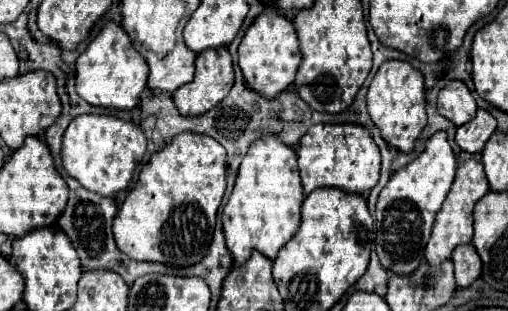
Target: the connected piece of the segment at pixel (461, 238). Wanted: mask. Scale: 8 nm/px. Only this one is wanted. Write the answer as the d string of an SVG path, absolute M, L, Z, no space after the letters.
M467 160L463 164L457 166L457 174L453 180L453 186L441 206L441 210L435 216L435 224L433 224L433 232L431 238L427 242L425 248L425 258L429 264L441 264L445 260L451 258L451 252L455 246L459 244L469 244L471 236L473 236L473 206L477 200L481 200L485 194L489 192L489 184L483 172L483 164L479 160Z

